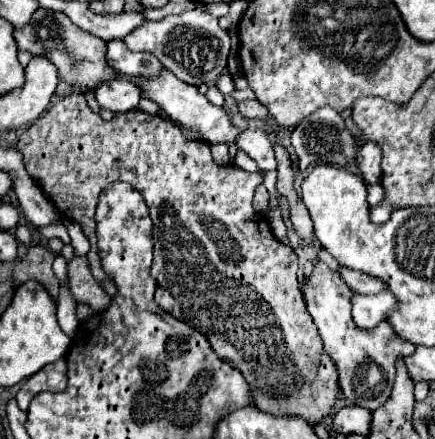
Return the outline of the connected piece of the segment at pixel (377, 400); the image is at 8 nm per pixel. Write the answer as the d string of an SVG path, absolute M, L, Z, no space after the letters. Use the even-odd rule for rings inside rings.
M322 261L316 263L314 273L304 283L302 291L306 297L308 313L312 315L318 333L324 341L324 349L338 369L340 391L354 405L364 407L368 411L376 411L388 401L392 393L392 383L396 375L394 361L400 355L408 357L414 351L414 345L396 337L396 331L386 321L382 321L376 329L358 329L352 321L352 289L342 281L338 273L332 273Z

